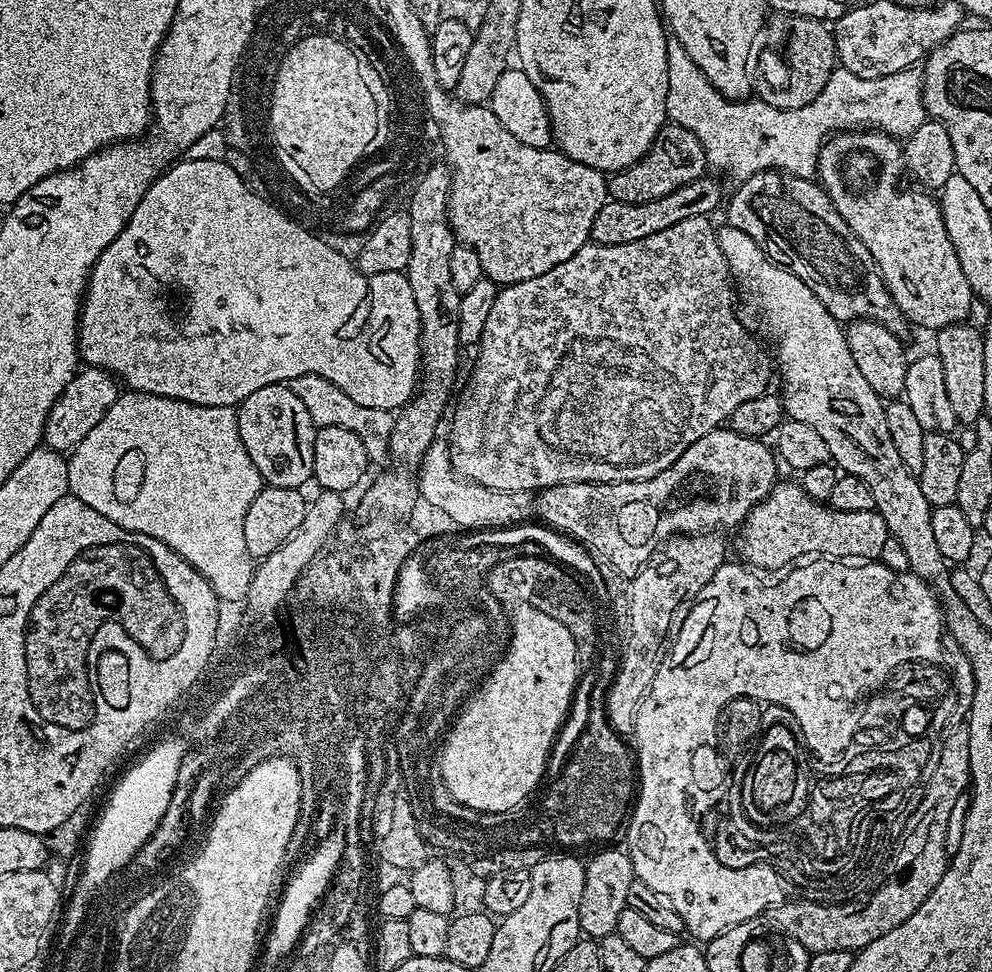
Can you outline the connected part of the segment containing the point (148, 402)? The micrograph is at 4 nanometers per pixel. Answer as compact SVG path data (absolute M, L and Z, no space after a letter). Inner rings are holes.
M125 391L125 396L119 396L113 401L107 410L105 417L92 430L86 434L79 445L71 453L68 460L69 488L71 495L78 497L90 510L98 510L110 522L122 526L131 532L146 534L150 538L158 538L166 546L170 546L188 564L192 564L207 577L216 578L216 584L223 596L232 596L234 588L234 566L244 564L244 540L236 540L236 516L244 516L246 510L250 510L250 504L254 502L260 493L262 481L258 470L244 443L240 437L240 422L235 407L223 408L222 406L200 406L194 402L175 400L174 398L150 394L149 392Z

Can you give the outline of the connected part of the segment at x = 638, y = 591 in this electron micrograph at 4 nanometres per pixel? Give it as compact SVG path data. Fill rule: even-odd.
M672 534L642 565L640 573L631 577L626 607L631 632L628 633L623 672L620 672L617 684L608 688L606 697L608 720L616 732L628 734L635 729L636 711L640 709L649 685L654 682L660 663L668 655L669 639L675 637L690 605L725 560L724 546L718 540L703 540L700 534Z

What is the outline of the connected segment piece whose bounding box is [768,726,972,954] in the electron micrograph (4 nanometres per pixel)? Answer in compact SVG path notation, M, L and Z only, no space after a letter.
M964 726L954 728L939 741L938 751L935 753L929 775L934 780L952 782L952 792L946 794L946 804L936 808L938 812L934 814L934 818L930 818L930 820L924 818L922 834L912 834L912 836L918 836L920 840L924 840L924 848L914 848L916 852L910 854L912 866L910 866L908 874L906 876L900 874L898 878L888 880L888 883L876 893L871 904L868 904L868 908L859 909L853 915L849 915L839 906L825 909L810 900L798 900L774 906L769 910L768 918L779 927L777 929L783 935L798 941L806 949L811 949L814 946L813 942L818 941L817 945L823 950L842 950L855 954L870 942L874 942L874 938L882 938L882 934L890 934L890 930L894 930L894 926L902 926L902 922L906 922L906 918L910 918L910 914L914 914L914 910L918 910L918 906L922 906L922 902L926 902L926 898L930 898L934 886L938 886L938 882L942 882L942 874L946 874L948 869L950 856L946 852L946 838L950 810L953 809L958 796L967 793L970 788L972 763L970 762L968 730Z

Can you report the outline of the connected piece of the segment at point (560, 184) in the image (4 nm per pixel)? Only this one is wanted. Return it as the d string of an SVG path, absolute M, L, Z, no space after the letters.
M468 106L463 110L465 112L460 116L451 149L446 156L447 162L452 163L452 168L450 167L451 184L448 187L448 222L452 227L455 239L475 252L484 276L493 280L497 286L517 284L526 282L530 278L538 278L538 274L546 274L546 270L553 270L554 266L558 266L560 262L566 262L566 258L570 258L582 245L589 243L594 217L610 199L605 173L582 166L559 150L535 148L526 146L526 142L518 142L518 138L514 138L514 134L510 134L510 130L506 130L506 126L498 122L498 118L494 118L491 108L487 106Z

